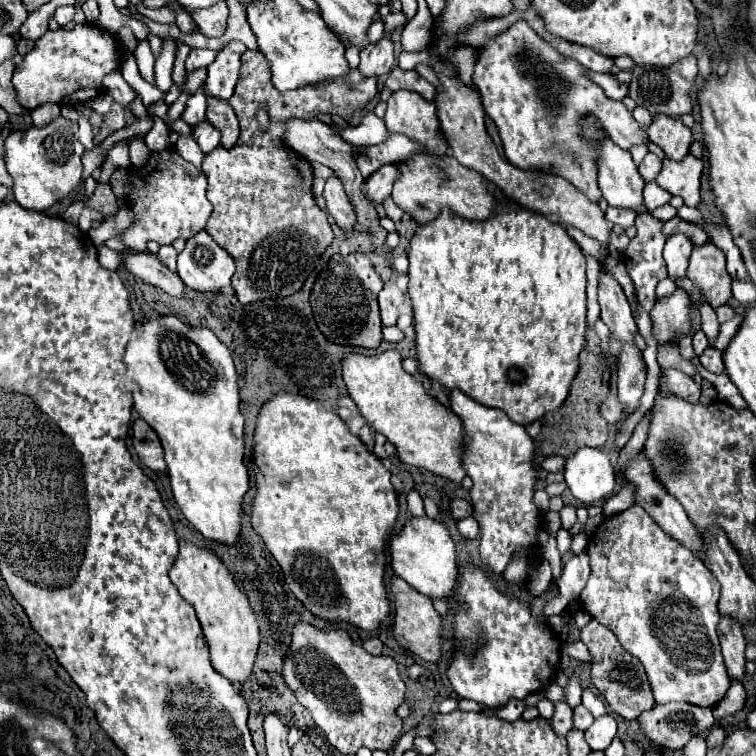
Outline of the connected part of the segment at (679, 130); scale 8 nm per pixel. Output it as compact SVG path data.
M664 114L654 116L654 122L646 128L648 138L658 144L666 158L682 160L690 152L692 132L688 126L682 124L680 118L668 118Z

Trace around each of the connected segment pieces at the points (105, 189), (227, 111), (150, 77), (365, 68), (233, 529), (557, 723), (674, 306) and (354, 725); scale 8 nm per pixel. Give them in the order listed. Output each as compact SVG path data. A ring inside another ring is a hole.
M98 184L92 198L86 200L86 206L98 210L102 216L114 216L118 210L118 202L110 184Z
M210 100L208 120L222 134L220 144L224 148L232 148L240 134L240 126L234 110L230 108L230 104L226 100Z
M148 40L144 42L138 42L136 50L134 50L134 56L136 56L136 62L138 62L138 68L140 68L140 74L146 82L154 84L154 56L150 52L150 46L148 46Z
M380 40L376 44L370 44L360 52L360 74L364 76L382 76L388 74L394 66L394 40Z
M160 316L160 318L150 318L150 320L142 322L142 324L136 324L136 328L130 334L130 342L128 342L128 348L126 348L124 362L126 362L128 370L132 372L132 378L138 384L140 392L144 394L144 396L136 396L134 408L140 414L140 418L146 420L154 428L154 432L160 436L160 442L162 442L162 448L164 448L164 454L166 454L168 476L170 476L170 486L172 486L174 500L178 502L178 506L184 512L186 520L204 538L214 540L214 542L220 542L220 544L226 544L226 546L234 546L236 540L238 540L238 536L240 536L242 500L244 500L244 494L250 488L250 480L248 480L248 470L244 466L244 422L246 422L246 418L240 412L240 388L238 388L238 376L236 376L236 370L234 370L234 362L232 362L230 350L208 328L190 328L182 320L178 320L176 316Z
M556 702L556 710L552 716L552 728L558 736L566 736L574 728L572 708L566 702Z
M682 288L668 298L656 302L654 310L650 312L654 324L654 336L658 342L670 342L678 336L688 334L690 330L690 306L688 296Z
M306 622L296 624L290 656L284 660L284 680L342 754L356 754L362 746L388 752L402 734L396 708L404 702L404 682L396 662L390 656L370 656L344 630L322 632Z

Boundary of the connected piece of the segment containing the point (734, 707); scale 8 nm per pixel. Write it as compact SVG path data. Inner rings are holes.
M732 680L732 686L730 690L726 692L726 696L722 698L722 702L718 706L714 706L714 718L726 718L730 714L736 714L738 710L744 708L744 702L746 702L746 694L744 694L744 686L736 680Z

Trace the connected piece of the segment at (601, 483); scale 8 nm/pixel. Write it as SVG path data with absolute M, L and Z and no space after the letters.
M580 448L566 460L564 476L574 498L584 504L604 500L616 486L610 460L600 448Z

